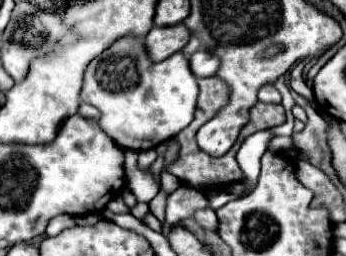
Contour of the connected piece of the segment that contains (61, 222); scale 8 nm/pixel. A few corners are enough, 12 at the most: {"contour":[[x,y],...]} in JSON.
{"contour":[[67,214],[49,221],[45,234],[54,237],[76,225],[75,218]]}

